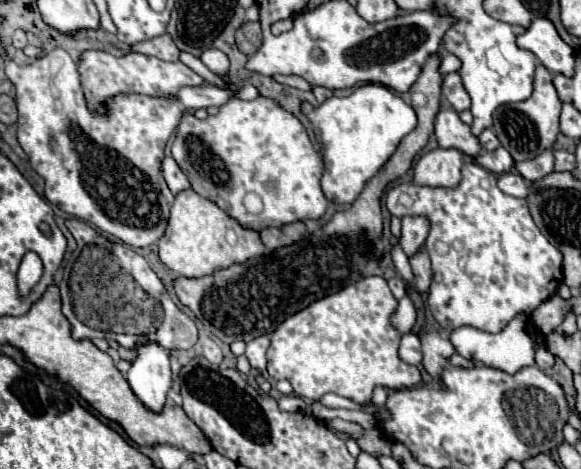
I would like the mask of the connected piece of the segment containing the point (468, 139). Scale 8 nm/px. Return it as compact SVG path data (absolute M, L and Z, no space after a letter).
M448 107L438 113L436 117L436 139L440 147L446 149L458 149L460 153L468 155L468 157L478 157L478 153L482 151L478 137L474 137L470 133L470 127L466 123L460 121L458 113Z

